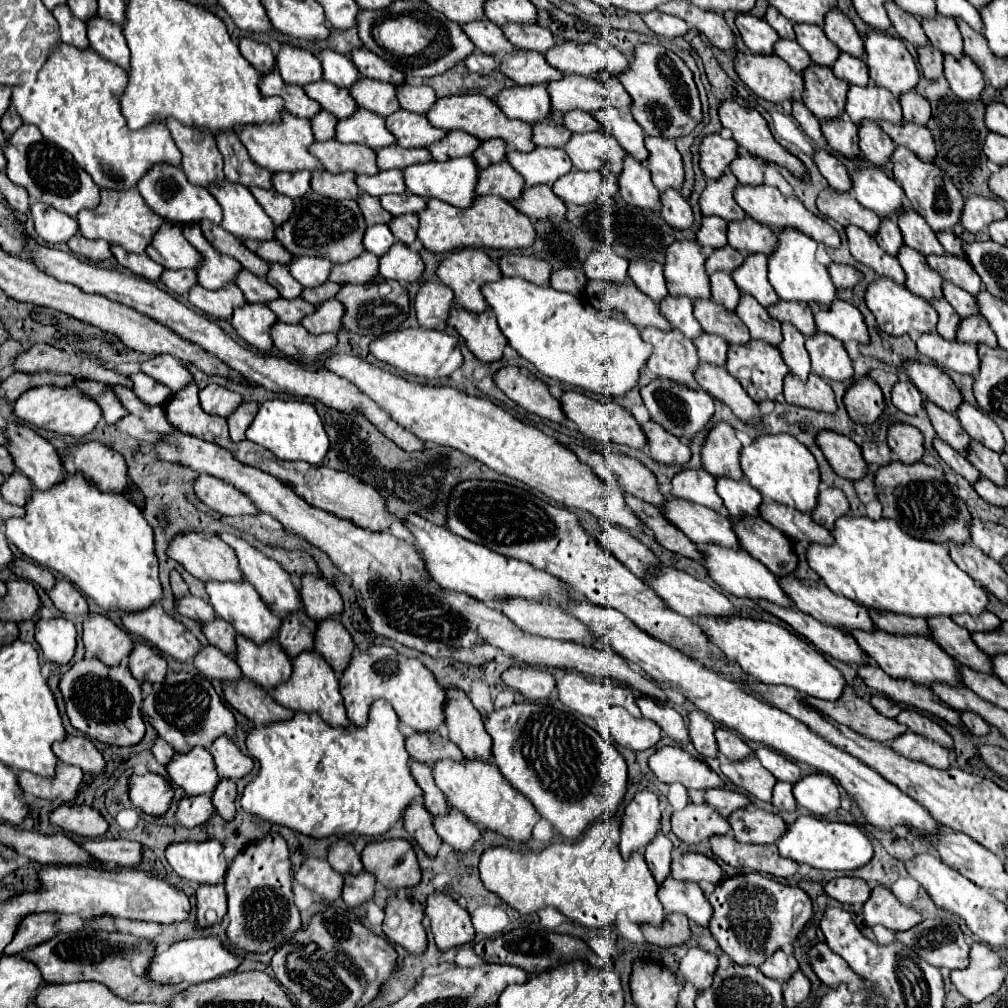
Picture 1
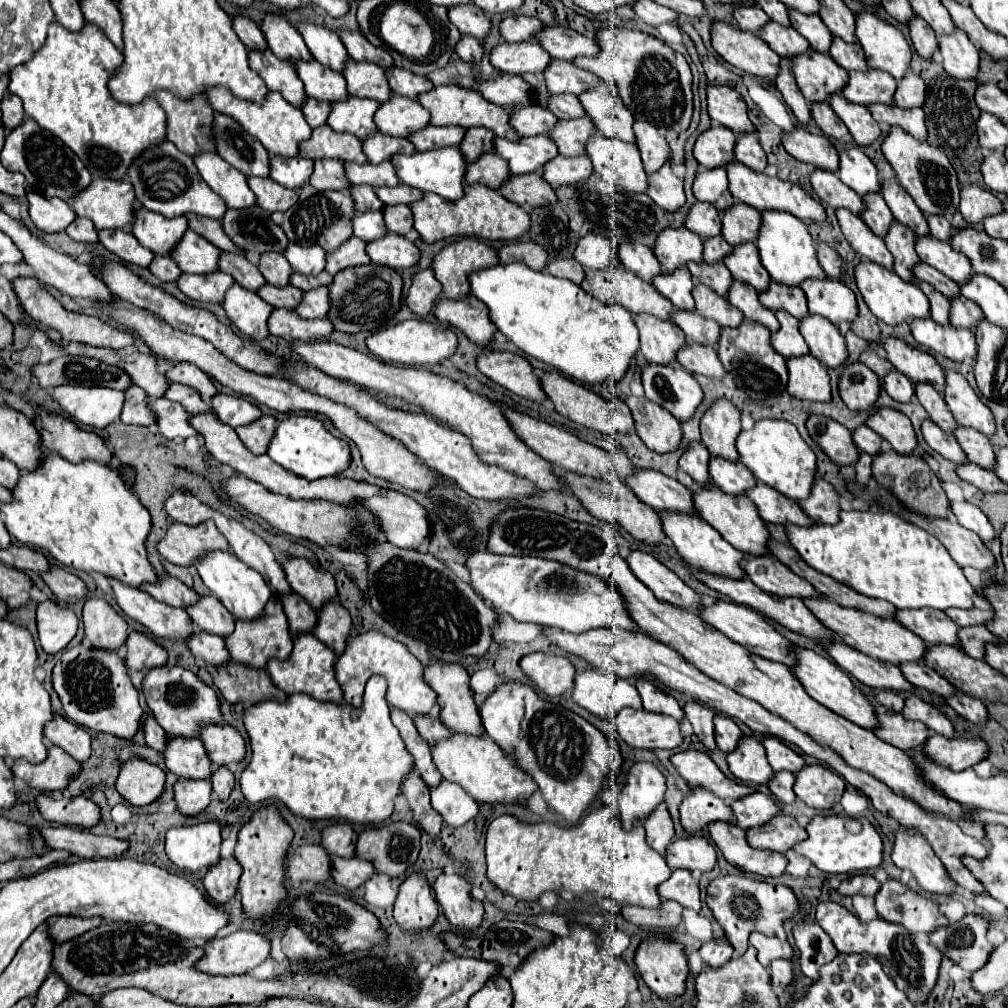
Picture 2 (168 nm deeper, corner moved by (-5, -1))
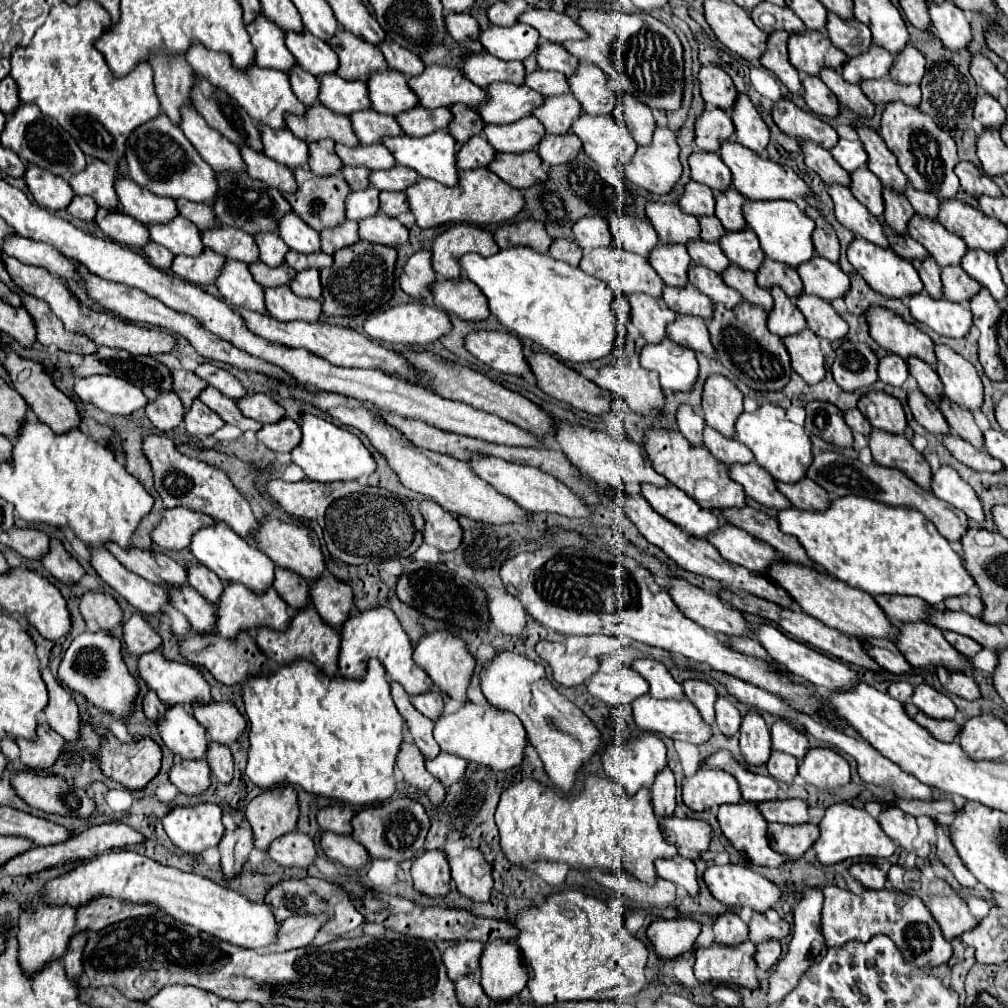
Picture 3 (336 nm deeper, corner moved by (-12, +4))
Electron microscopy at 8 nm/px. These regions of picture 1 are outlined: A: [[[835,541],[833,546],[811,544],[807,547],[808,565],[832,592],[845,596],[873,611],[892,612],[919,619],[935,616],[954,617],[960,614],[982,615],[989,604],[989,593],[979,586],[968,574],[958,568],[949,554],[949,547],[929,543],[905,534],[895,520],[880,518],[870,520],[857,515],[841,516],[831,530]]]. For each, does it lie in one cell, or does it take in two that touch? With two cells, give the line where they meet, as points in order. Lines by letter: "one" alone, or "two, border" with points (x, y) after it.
A: one

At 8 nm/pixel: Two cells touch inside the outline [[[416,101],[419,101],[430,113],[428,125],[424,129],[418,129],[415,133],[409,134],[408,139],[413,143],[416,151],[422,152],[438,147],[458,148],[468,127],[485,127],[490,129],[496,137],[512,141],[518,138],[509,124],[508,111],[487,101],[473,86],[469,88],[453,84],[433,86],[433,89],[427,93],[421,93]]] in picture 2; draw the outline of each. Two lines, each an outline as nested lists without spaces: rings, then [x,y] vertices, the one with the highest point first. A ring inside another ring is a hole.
[[[453,84],[433,86],[433,89],[430,89],[427,93],[421,93],[416,101],[419,101],[422,107],[425,107],[430,113],[428,125],[454,125],[465,128],[465,130],[468,127],[485,127],[490,129],[490,132],[496,137],[512,141],[516,141],[516,138],[518,138],[517,133],[514,132],[513,127],[509,124],[508,111],[487,101],[473,86],[469,88]]]
[[[426,125],[424,129],[418,129],[409,134],[409,141],[413,143],[416,151],[427,151],[438,147],[458,148],[459,142],[465,134],[465,128],[448,125]]]

